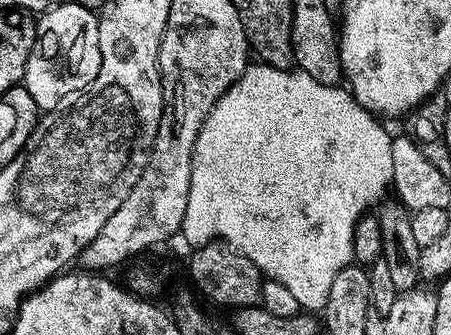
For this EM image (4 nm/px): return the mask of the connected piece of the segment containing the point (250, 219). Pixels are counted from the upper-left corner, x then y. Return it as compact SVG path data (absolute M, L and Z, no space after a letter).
M263 63L249 64L244 74L216 100L216 105L208 112L196 145L192 148L190 195L186 203L182 237L185 237L190 243L189 246L192 247L206 245L219 239L227 248L250 259L250 263L257 265L265 278L282 283L282 287L287 287L294 294L294 299L298 299L301 310L323 310L326 295L330 295L330 287L334 283L334 275L338 275L342 267L353 264L354 227L360 218L371 210L368 209L371 205L379 206L385 200L384 192L389 192L392 183L394 163L390 151L393 134L387 133L380 124L382 124L381 118L363 109L352 98L347 88L318 83L316 79L310 79L310 75L306 75L295 67L279 69Z

